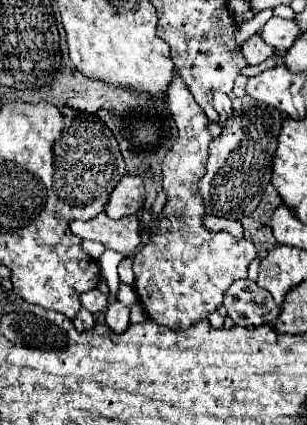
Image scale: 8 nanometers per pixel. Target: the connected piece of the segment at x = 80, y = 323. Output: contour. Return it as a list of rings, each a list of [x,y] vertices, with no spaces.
[[[80,309],[76,313],[76,319],[72,319],[72,323],[74,323],[76,331],[88,331],[88,329],[94,327],[94,315],[88,313],[86,309]]]

